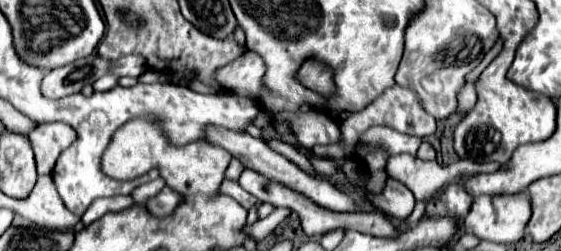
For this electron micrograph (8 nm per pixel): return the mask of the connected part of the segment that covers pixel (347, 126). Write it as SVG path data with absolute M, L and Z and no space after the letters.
M394 85L390 89L386 89L376 101L372 101L366 109L346 117L342 123L340 123L340 141L344 145L350 145L350 147L356 147L358 145L358 137L372 125L386 125L386 127L392 127L400 133L406 133L406 135L416 135L416 137L430 137L434 131L436 131L436 121L434 117L430 117L420 101L418 101L418 95L412 91L412 89L404 89L400 85Z

